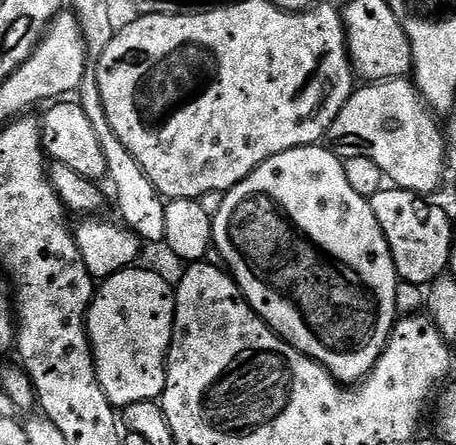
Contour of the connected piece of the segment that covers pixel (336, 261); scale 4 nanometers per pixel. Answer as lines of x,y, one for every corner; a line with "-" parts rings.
322,144
302,145
299,149
273,155
268,161
258,165
244,181
227,190
221,203
221,211
217,211
213,218
213,245
217,253
219,249
220,255
223,256
222,264
235,278
235,283
243,292
245,300
251,304
251,310
284,341
303,356
312,357
318,365
324,365
340,383
358,383
370,373
382,355
387,340
391,338
391,330
395,327
397,302
401,297
401,278
395,269
393,255
382,233
381,224
376,215
373,215
368,198
357,195
357,191
349,187
349,179
345,179
345,167
338,152

